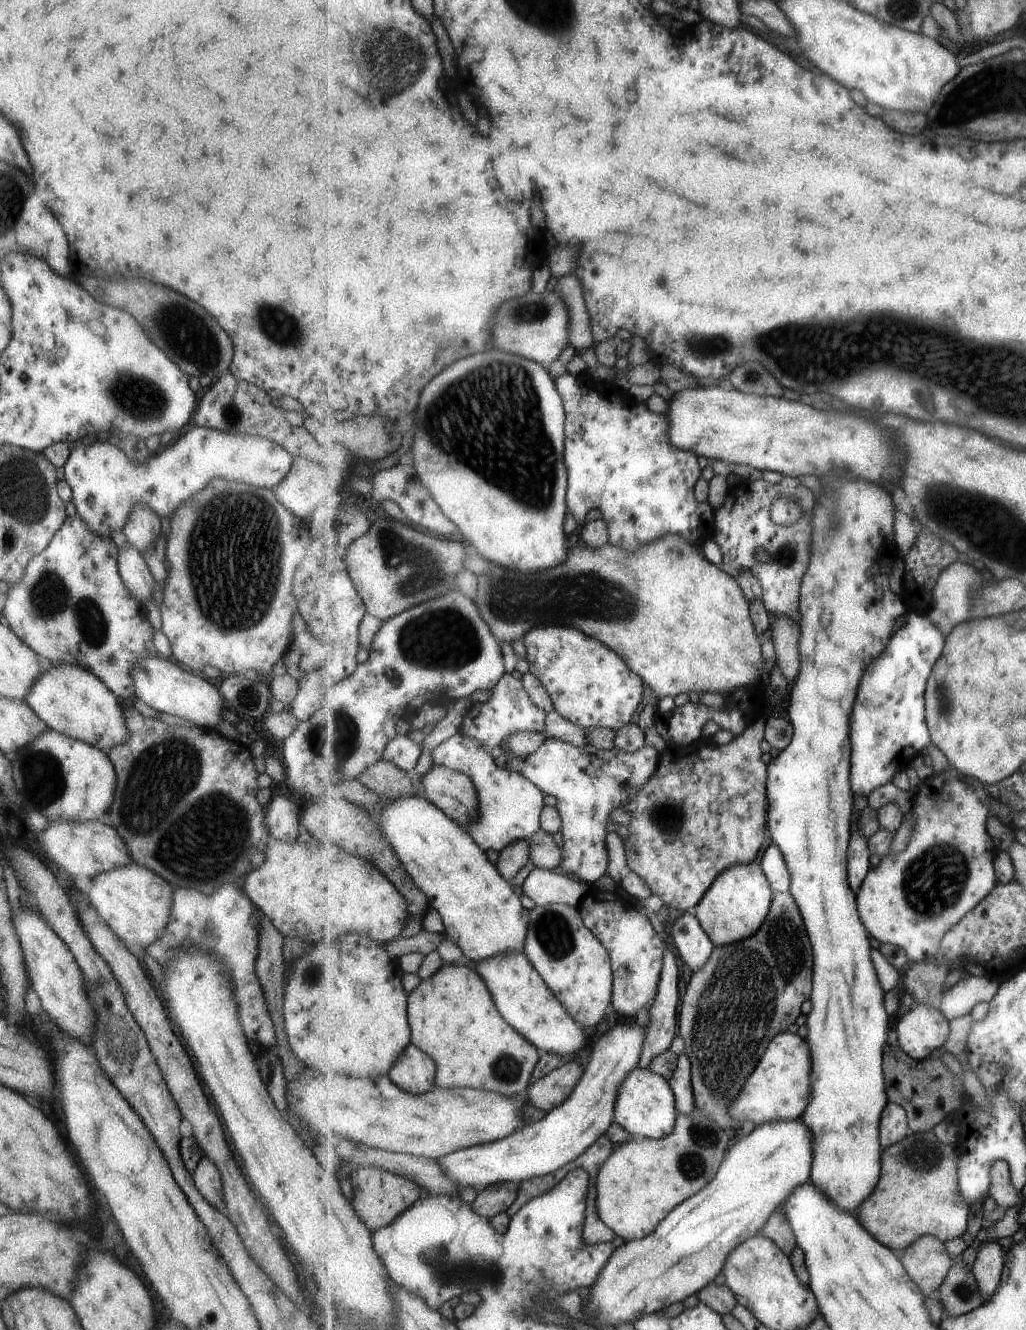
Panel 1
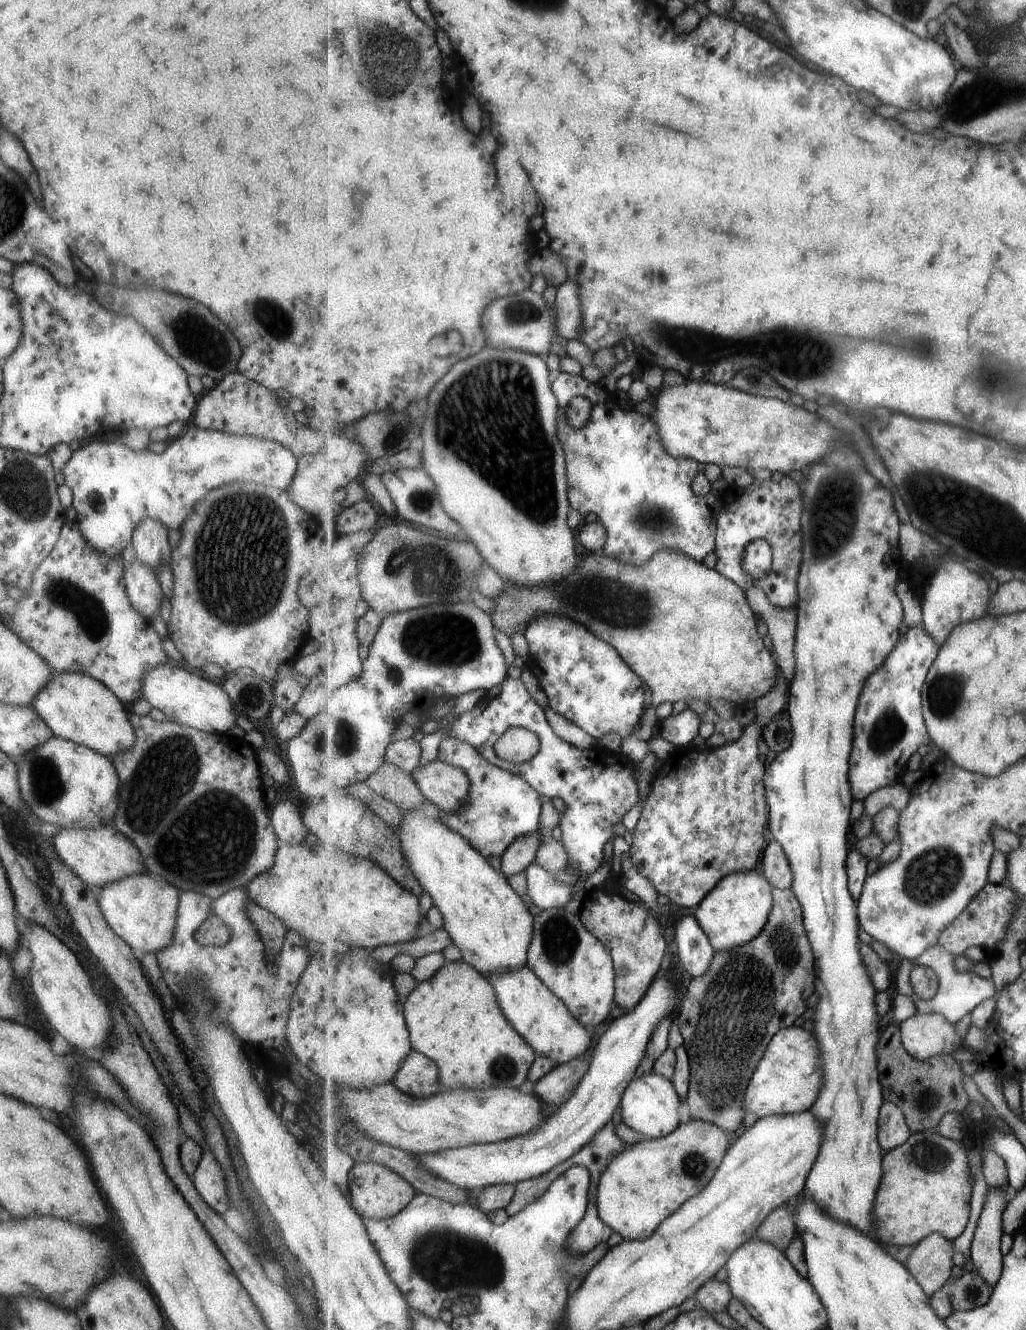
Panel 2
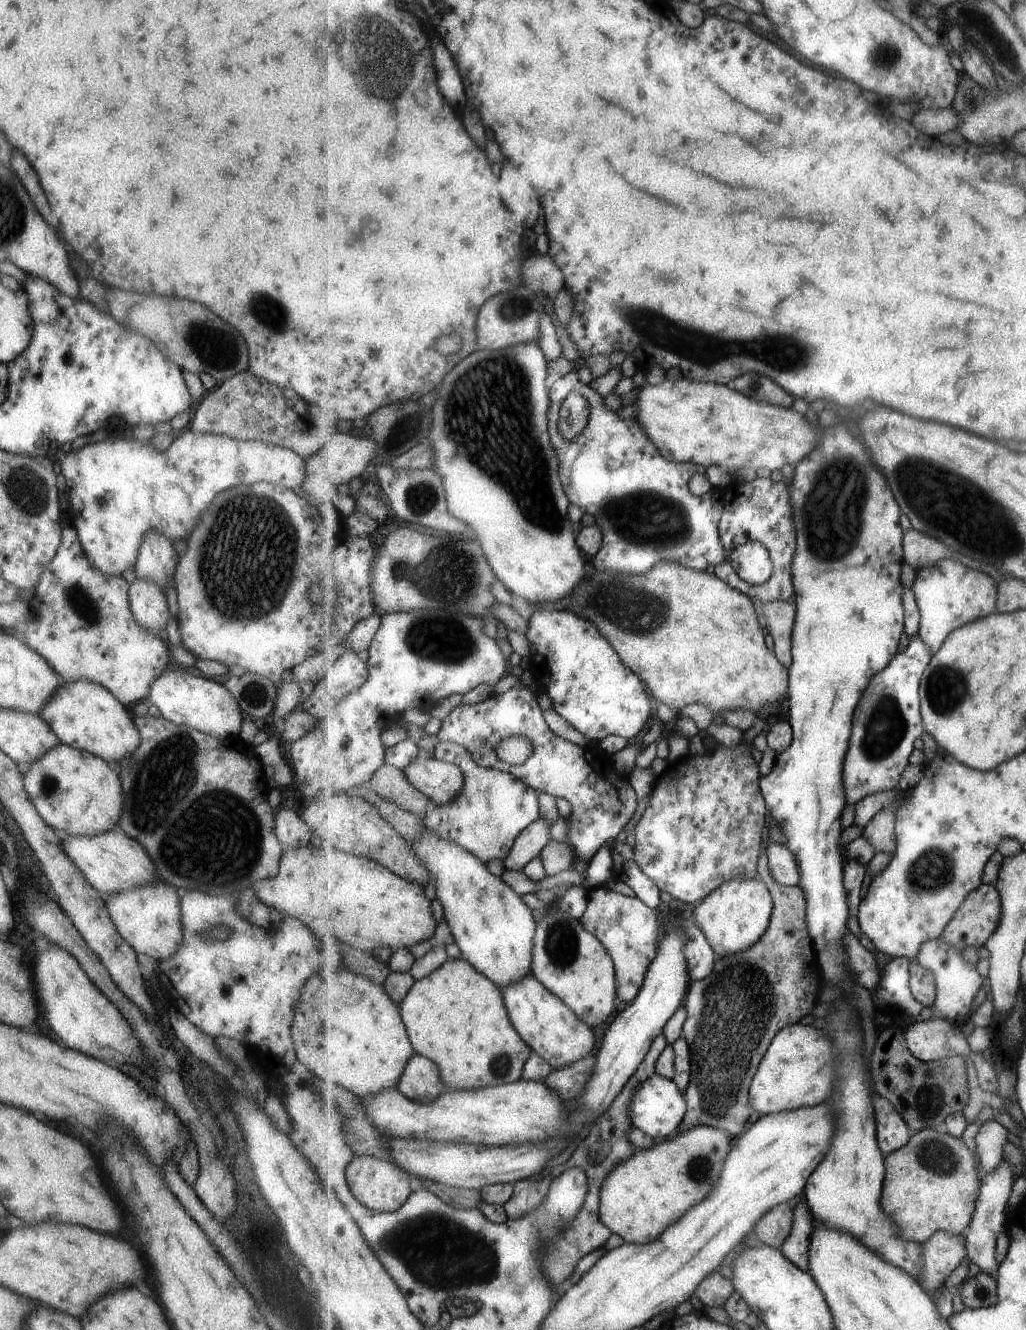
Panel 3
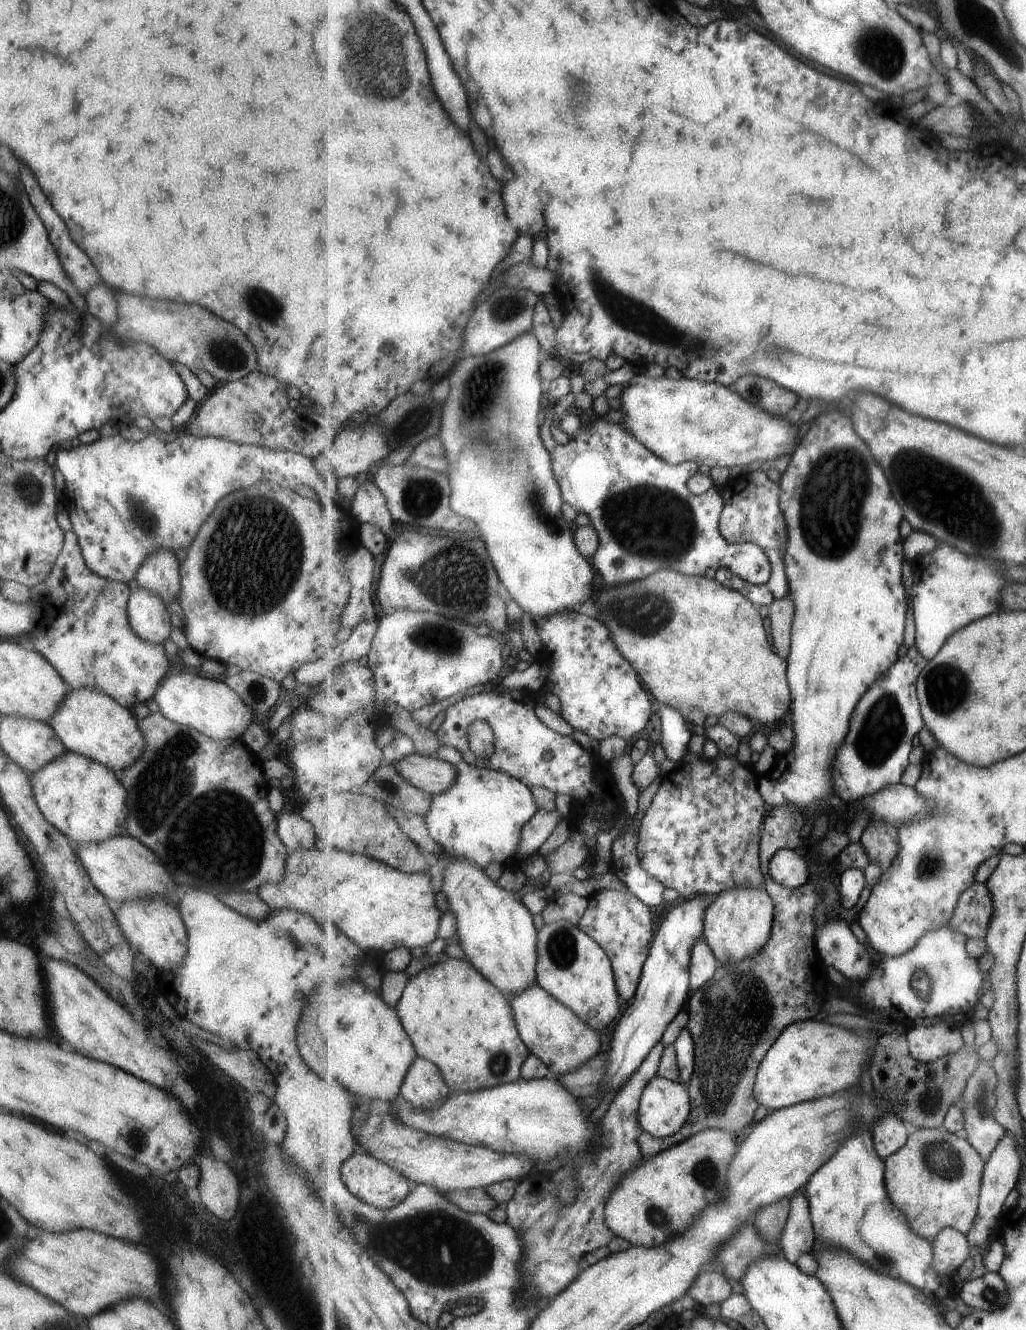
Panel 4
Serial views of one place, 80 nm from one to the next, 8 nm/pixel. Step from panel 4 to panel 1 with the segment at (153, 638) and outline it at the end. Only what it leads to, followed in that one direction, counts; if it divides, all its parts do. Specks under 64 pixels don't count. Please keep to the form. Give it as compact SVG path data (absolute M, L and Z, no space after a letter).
M127 543L125 548L118 549L117 568L125 588L141 606L151 600L151 590L157 583L151 577L143 555Z

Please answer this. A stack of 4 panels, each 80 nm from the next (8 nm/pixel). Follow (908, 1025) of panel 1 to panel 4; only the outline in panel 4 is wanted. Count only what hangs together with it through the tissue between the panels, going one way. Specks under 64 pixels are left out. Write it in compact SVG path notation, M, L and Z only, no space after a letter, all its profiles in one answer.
M937 1021L930 1024L921 1024L921 1026L910 1026L906 1033L910 1052L913 1058L919 1063L929 1063L955 1054L960 1050L963 1050L965 1042L963 1042L963 1036L961 1036L961 1030L959 1027L951 1027L946 1021Z

